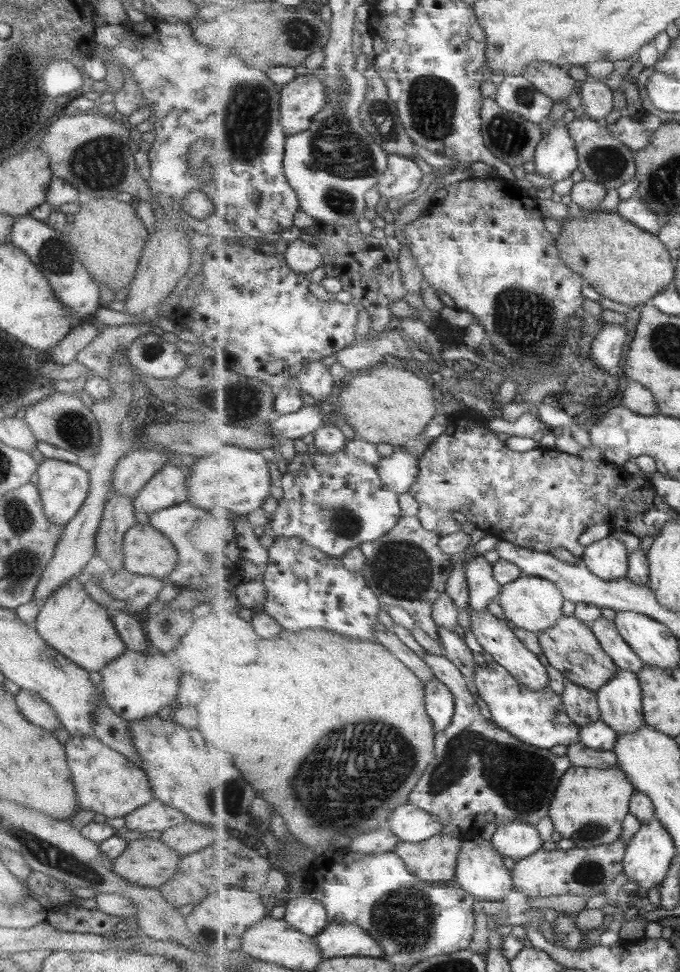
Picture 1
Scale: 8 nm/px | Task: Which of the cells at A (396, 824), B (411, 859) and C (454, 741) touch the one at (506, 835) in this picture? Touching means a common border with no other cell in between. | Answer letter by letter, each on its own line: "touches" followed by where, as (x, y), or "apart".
A: apart
B: apart
C: touches (517, 821)

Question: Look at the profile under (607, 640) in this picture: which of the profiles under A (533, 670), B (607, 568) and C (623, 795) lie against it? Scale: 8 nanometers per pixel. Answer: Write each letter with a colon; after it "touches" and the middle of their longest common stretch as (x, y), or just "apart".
A: apart
B: apart
C: apart

